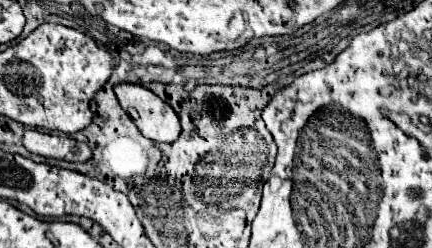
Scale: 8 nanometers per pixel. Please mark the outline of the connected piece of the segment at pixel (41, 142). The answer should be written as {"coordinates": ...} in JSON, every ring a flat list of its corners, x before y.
{"coordinates":[[37,129,25,131,23,147,33,155,41,155,41,157,49,157,49,159,75,161,75,163,83,163,83,161,91,159,91,149,85,143,75,141,71,137,41,133]]}

